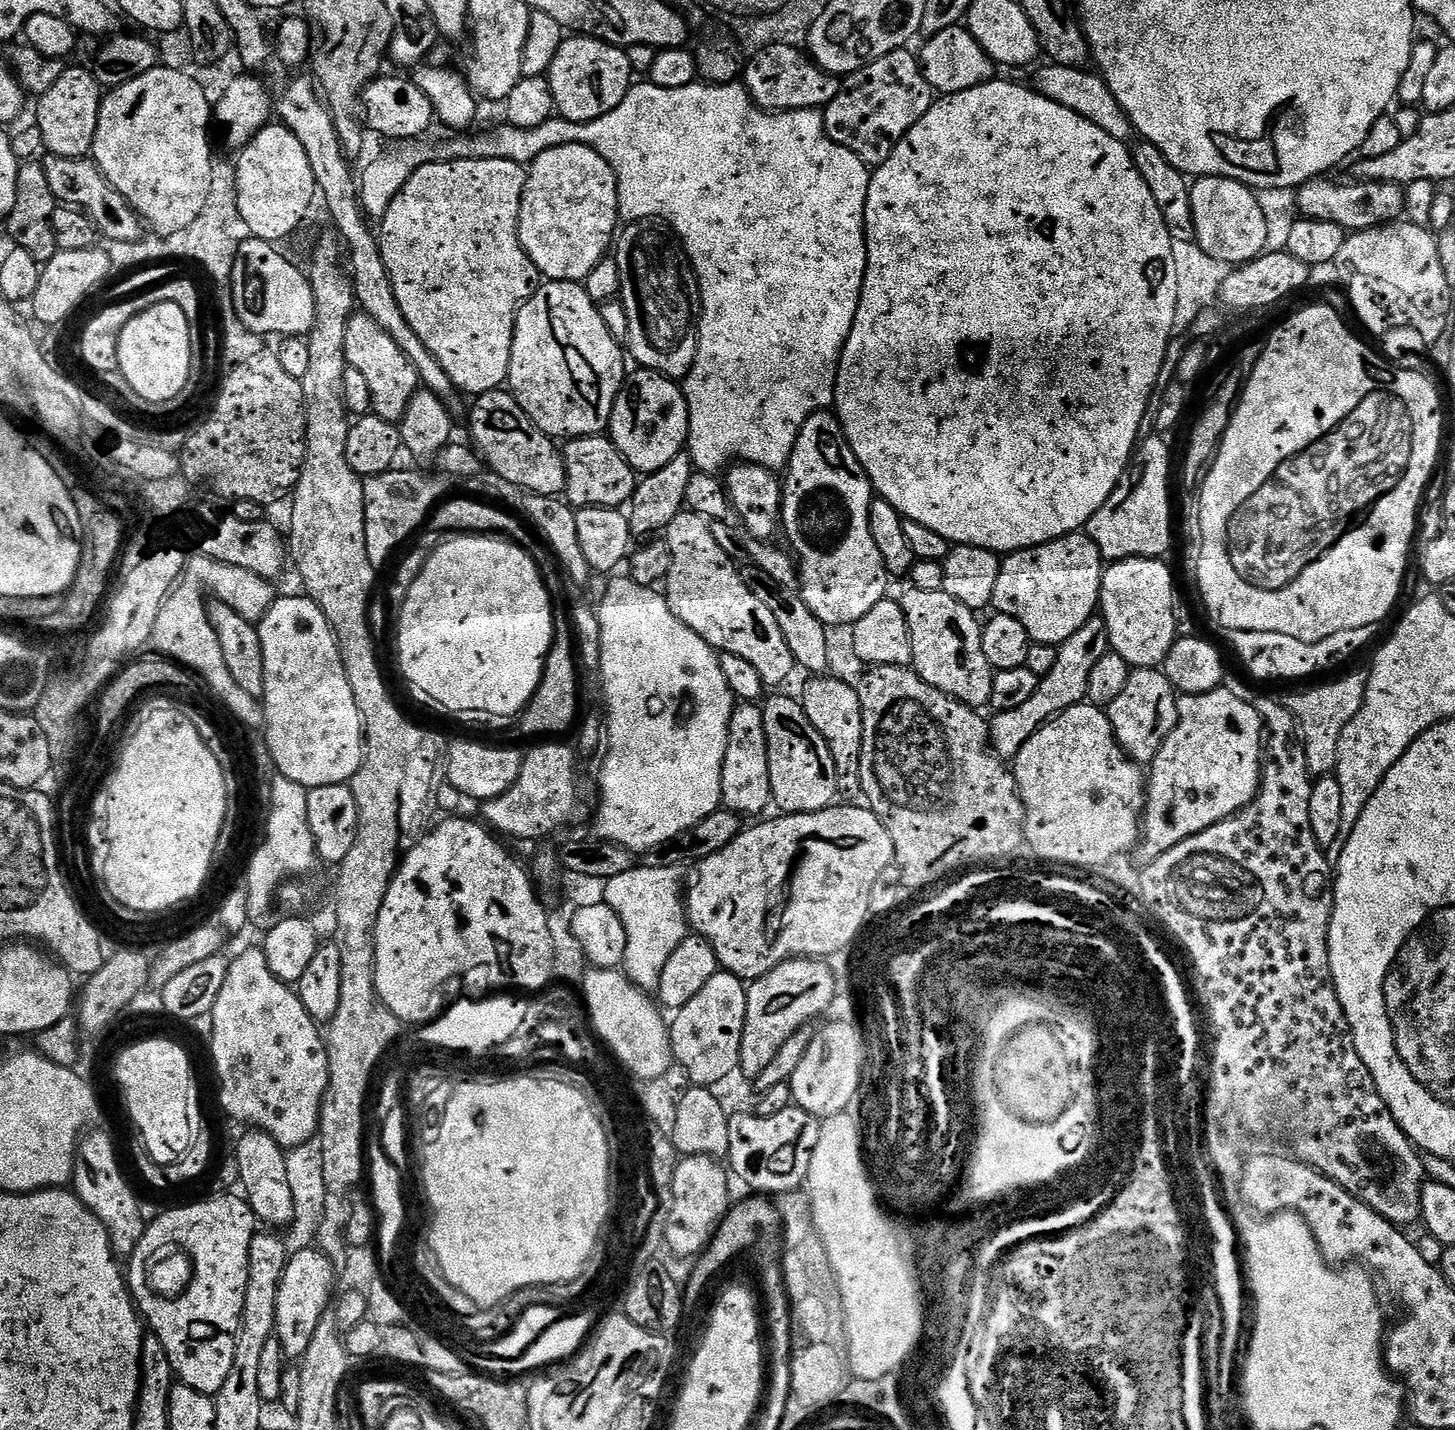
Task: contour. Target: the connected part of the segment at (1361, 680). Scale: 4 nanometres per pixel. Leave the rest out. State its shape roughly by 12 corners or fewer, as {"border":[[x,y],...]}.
{"border":[[1362,671],[1283,697],[1313,777],[1336,771],[1338,738],[1362,710]]}

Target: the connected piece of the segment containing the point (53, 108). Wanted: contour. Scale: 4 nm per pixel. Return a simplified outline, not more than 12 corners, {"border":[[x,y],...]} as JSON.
{"border":[[65,67],[39,97],[36,124],[53,156],[85,159],[102,89]]}

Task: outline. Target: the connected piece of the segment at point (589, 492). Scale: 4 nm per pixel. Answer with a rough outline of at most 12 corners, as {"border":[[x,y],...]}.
{"border":[[607,435],[563,445],[573,508],[620,508],[638,476]]}

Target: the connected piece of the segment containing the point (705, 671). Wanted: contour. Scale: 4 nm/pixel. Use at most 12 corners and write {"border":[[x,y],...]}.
{"border":[[627,575],[598,603],[595,835],[647,854],[721,807],[720,657]]}

